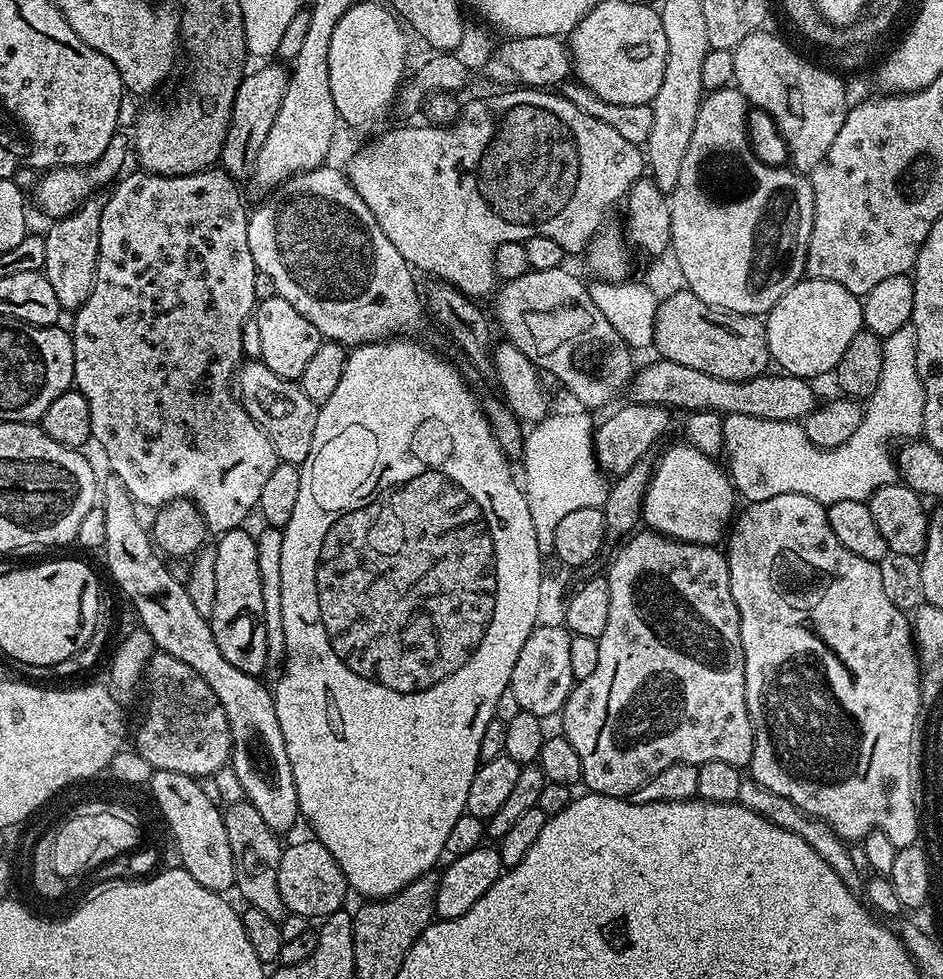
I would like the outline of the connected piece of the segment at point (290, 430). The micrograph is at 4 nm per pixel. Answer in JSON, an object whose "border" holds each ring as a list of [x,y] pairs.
{"border":[[[252,358],[252,361],[246,364],[239,369],[240,377],[234,380],[240,405],[270,438],[281,461],[304,464],[310,454],[310,442],[314,442],[314,426],[320,413],[317,401],[311,400],[297,381],[278,378],[278,374],[260,363],[259,359]]]}

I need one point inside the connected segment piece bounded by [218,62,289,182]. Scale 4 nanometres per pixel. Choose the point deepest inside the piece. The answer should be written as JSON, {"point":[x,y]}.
{"point":[258,98]}

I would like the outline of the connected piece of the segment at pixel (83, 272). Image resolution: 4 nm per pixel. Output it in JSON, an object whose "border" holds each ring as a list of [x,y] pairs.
{"border":[[[87,199],[68,216],[57,219],[44,236],[46,262],[42,271],[46,282],[50,282],[54,289],[61,309],[77,310],[90,297],[98,262],[98,234],[102,230],[103,208],[103,199]]]}

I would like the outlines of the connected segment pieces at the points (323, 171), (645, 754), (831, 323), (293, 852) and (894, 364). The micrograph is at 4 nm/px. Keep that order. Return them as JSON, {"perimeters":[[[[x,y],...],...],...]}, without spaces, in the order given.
{"perimeters":[[[[323,166],[289,177],[280,187],[273,189],[263,202],[257,203],[260,205],[256,209],[254,207],[251,209],[248,217],[248,241],[256,271],[271,277],[276,295],[286,298],[286,302],[290,302],[290,306],[294,306],[294,310],[298,310],[298,314],[302,314],[302,318],[306,318],[319,330],[325,341],[355,346],[383,342],[389,338],[399,337],[401,334],[416,334],[412,332],[418,331],[423,326],[424,316],[426,320],[426,308],[422,303],[421,293],[420,296],[416,293],[416,280],[412,277],[413,269],[402,258],[402,254],[398,254],[398,250],[394,250],[394,242],[390,242],[390,238],[386,238],[386,234],[382,234],[382,226],[378,226],[374,214],[370,214],[370,206],[366,206],[366,202],[362,202],[362,198],[358,198],[347,175],[341,169],[339,172],[338,169],[330,167]]],[[[651,530],[637,531],[623,541],[620,553],[612,560],[606,571],[610,586],[610,618],[606,618],[606,630],[599,636],[598,666],[590,673],[590,678],[579,681],[573,687],[563,706],[564,728],[562,735],[574,746],[578,762],[582,762],[580,775],[583,787],[589,793],[602,796],[627,797],[642,782],[662,774],[666,766],[675,764],[695,764],[706,762],[730,762],[730,766],[744,770],[752,763],[754,746],[754,728],[746,706],[746,674],[744,673],[744,655],[742,654],[742,630],[738,618],[738,606],[734,606],[734,594],[730,594],[730,570],[728,557],[719,547],[711,544],[691,544],[689,541],[672,539],[661,532]]],[[[805,278],[798,281],[778,302],[766,313],[764,320],[766,338],[772,355],[771,363],[776,364],[781,373],[790,376],[824,376],[835,373],[842,354],[846,354],[846,346],[850,346],[854,334],[864,328],[864,306],[861,297],[855,296],[846,286],[838,286],[838,282]]],[[[315,838],[300,840],[283,849],[278,866],[278,894],[282,894],[285,909],[294,915],[309,918],[323,918],[341,911],[345,907],[344,899],[350,896],[348,879],[342,874],[334,854],[322,846]]],[[[909,322],[906,326],[902,326],[902,330],[894,330],[894,334],[883,337],[884,349],[882,350],[882,375],[878,378],[878,390],[874,390],[874,394],[868,397],[866,407],[864,409],[864,421],[858,426],[858,430],[854,430],[854,434],[850,434],[850,438],[846,442],[842,442],[842,446],[834,446],[833,448],[819,448],[814,446],[814,442],[810,442],[810,438],[806,438],[806,430],[803,423],[794,420],[771,420],[770,418],[754,418],[750,414],[727,414],[723,417],[724,425],[722,426],[722,434],[724,435],[725,455],[728,456],[727,469],[730,471],[732,483],[741,497],[745,496],[745,501],[755,502],[765,500],[766,498],[774,498],[778,494],[806,494],[806,498],[814,498],[819,504],[825,506],[834,502],[842,502],[843,500],[863,500],[867,501],[872,493],[877,492],[882,486],[897,483],[898,469],[894,459],[893,449],[888,449],[888,443],[895,436],[904,436],[900,438],[916,438],[923,433],[924,430],[924,387],[922,386],[922,378],[918,378],[918,334],[914,334],[914,326]]]]}

